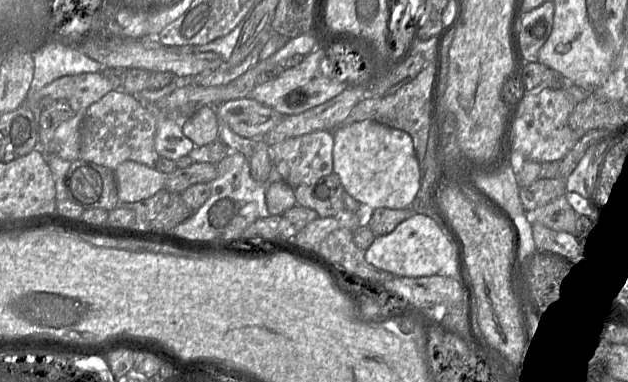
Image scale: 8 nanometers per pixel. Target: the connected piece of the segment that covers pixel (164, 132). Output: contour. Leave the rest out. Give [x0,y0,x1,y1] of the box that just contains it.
[154,115,196,161]

